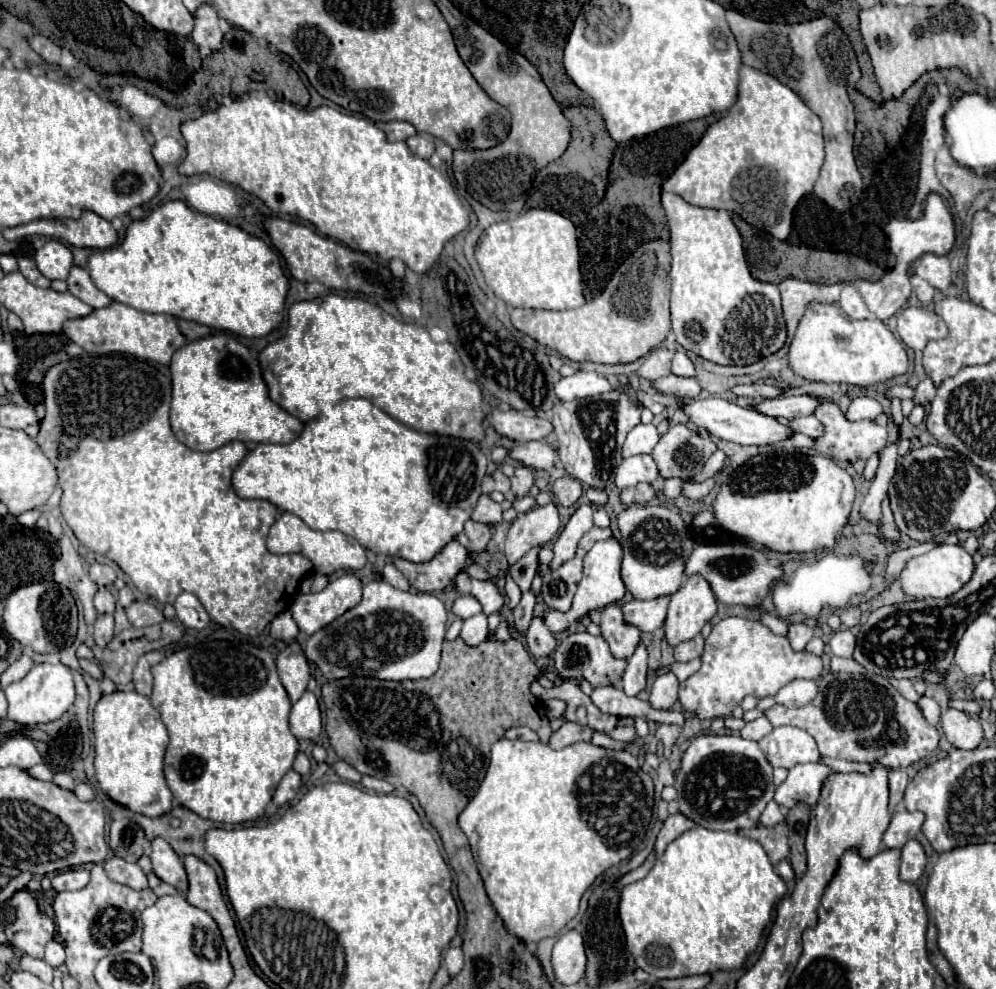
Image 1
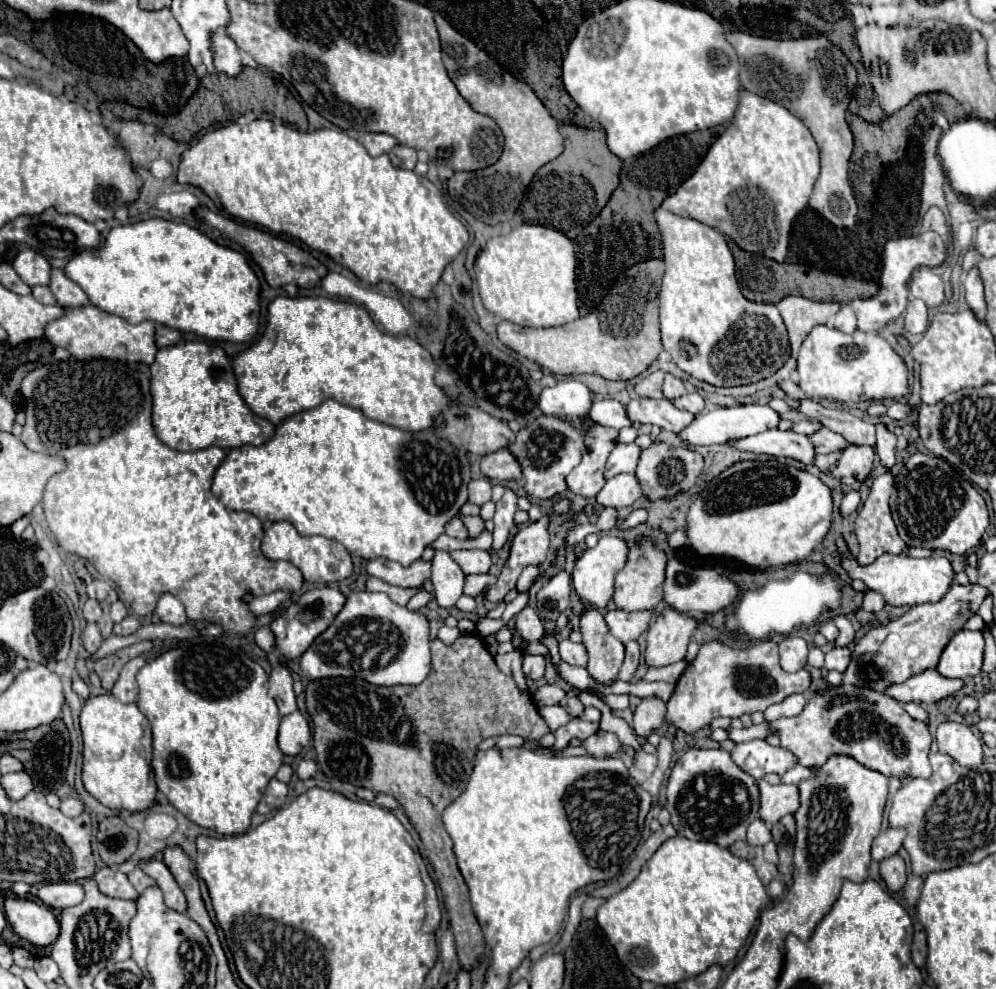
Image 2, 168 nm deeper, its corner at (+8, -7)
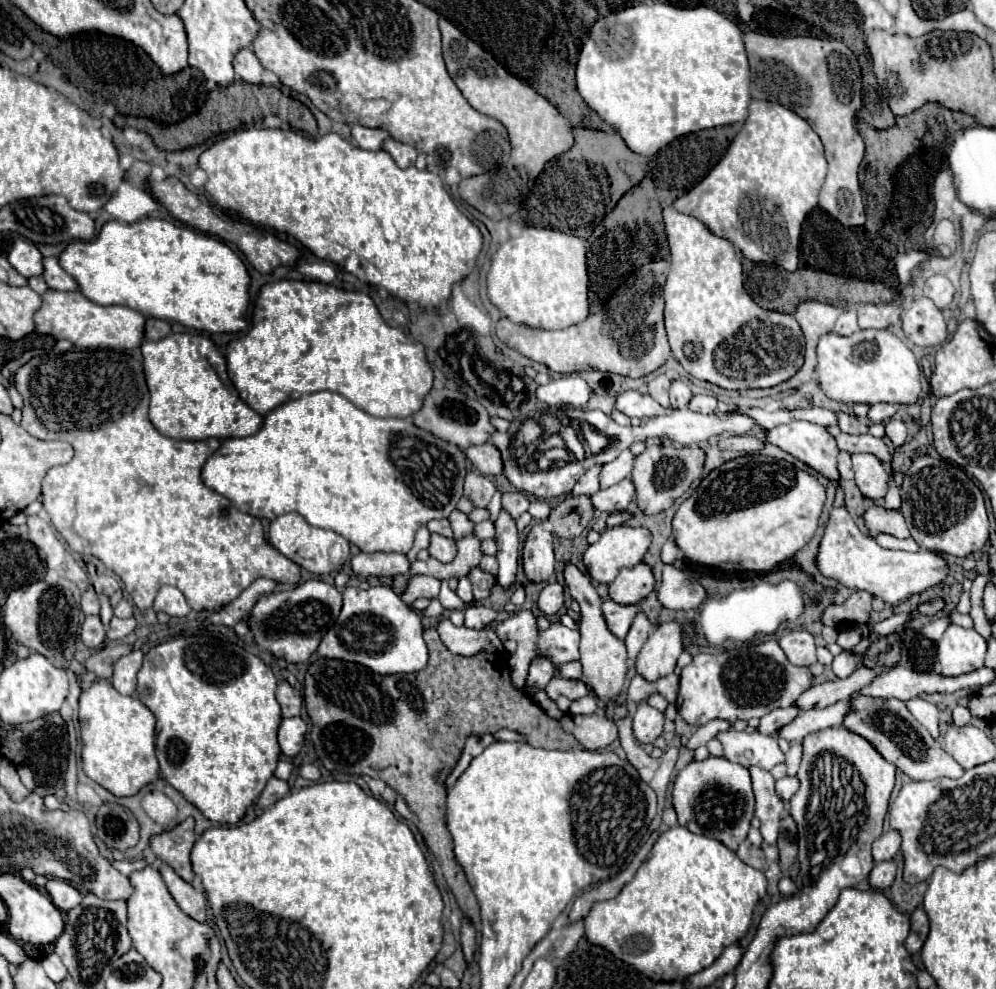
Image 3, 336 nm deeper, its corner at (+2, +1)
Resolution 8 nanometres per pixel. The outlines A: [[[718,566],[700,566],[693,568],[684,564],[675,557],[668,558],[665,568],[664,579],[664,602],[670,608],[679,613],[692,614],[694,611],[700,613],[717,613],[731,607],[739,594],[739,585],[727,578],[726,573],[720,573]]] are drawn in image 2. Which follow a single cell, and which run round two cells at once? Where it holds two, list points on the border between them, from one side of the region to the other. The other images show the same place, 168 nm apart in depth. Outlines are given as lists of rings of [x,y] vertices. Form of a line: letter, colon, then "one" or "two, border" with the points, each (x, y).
A: one

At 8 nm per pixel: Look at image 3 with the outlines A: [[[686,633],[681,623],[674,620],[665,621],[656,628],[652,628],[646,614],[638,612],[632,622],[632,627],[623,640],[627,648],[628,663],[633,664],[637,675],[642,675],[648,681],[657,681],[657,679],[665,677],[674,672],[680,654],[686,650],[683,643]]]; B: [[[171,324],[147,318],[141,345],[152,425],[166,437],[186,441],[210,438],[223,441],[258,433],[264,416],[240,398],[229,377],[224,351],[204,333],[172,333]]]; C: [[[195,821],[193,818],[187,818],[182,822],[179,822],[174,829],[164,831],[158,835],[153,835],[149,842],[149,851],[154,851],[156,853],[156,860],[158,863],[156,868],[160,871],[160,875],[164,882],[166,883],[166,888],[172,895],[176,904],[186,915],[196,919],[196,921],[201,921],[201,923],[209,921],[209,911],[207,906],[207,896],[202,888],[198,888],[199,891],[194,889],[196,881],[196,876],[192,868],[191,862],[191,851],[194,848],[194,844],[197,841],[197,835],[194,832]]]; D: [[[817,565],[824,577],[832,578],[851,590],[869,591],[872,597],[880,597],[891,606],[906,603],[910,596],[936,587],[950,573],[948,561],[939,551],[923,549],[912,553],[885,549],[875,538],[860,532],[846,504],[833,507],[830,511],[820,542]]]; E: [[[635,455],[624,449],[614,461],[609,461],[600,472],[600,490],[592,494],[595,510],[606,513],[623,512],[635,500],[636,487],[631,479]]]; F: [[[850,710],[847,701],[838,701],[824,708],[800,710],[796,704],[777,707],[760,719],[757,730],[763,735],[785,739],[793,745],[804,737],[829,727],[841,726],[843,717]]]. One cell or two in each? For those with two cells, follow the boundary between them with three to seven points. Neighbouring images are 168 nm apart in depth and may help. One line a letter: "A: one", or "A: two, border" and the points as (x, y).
A: two, border (653, 628), (642, 646), (633, 663)
B: two, border (171, 333), (158, 340), (144, 340)
C: two, border (158, 861), (166, 862), (186, 881), (193, 884)
D: one
E: two, border (630, 478), (622, 478), (607, 487), (601, 488)
F: two, border (801, 710), (790, 721), (783, 724), (774, 733), (775, 735)

